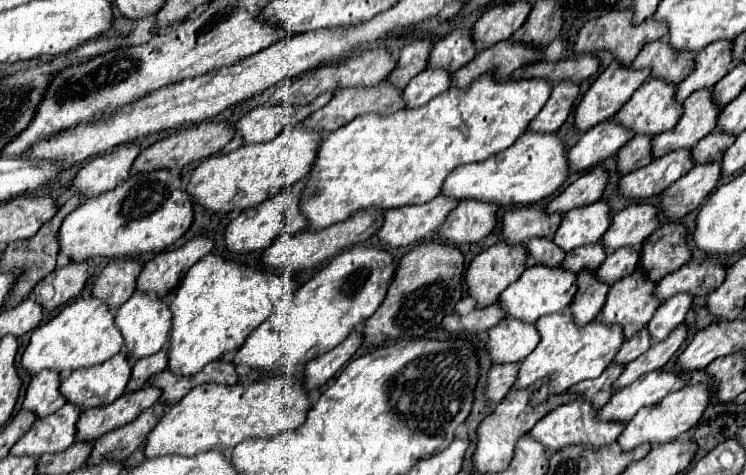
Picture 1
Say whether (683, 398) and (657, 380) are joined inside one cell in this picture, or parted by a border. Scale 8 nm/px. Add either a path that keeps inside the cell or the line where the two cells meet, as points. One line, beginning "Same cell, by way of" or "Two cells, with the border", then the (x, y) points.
Two cells, with the border (624, 424), (633, 419), (638, 411), (641, 411), (644, 407), (659, 403), (674, 390)

